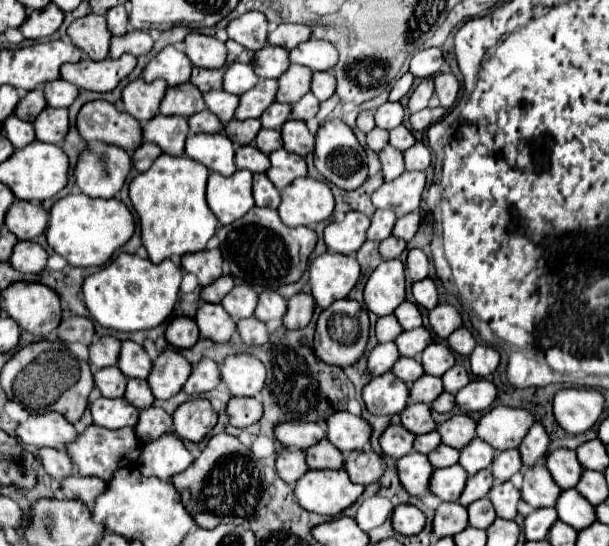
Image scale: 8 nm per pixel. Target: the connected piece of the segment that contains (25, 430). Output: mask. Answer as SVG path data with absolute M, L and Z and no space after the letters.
M61 413L35 415L17 427L17 439L33 447L65 449L77 439L77 429Z

